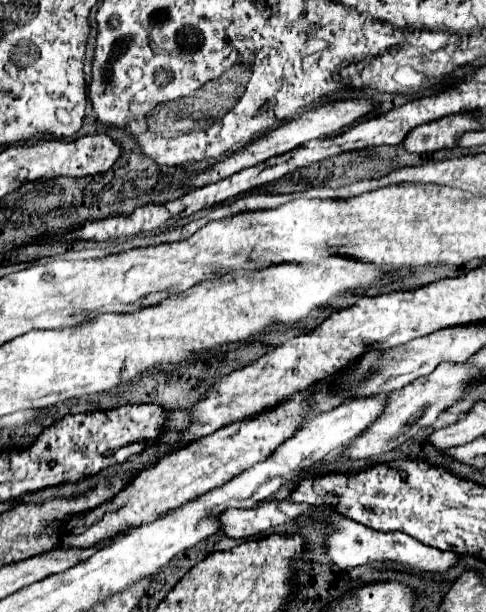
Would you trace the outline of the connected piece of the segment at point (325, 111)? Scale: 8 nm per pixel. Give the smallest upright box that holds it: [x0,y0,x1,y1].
[185,98,375,188]

